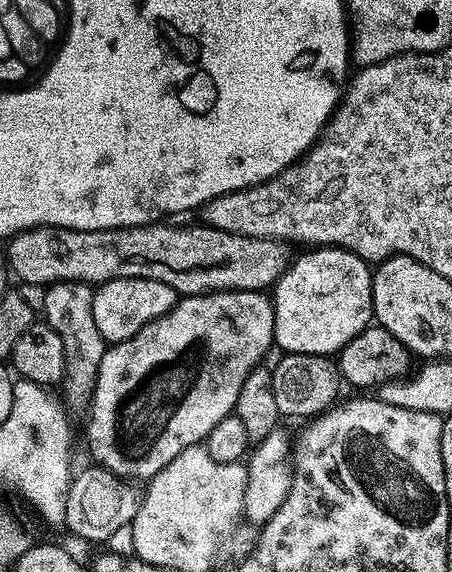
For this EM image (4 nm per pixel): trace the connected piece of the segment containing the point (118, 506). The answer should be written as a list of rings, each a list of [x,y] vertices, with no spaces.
[[[88,465],[88,470],[83,470],[74,475],[67,497],[66,529],[71,529],[79,538],[87,542],[110,543],[111,537],[117,528],[122,528],[137,516],[140,495],[134,485],[128,484],[124,479],[110,474],[108,470],[97,465]]]

